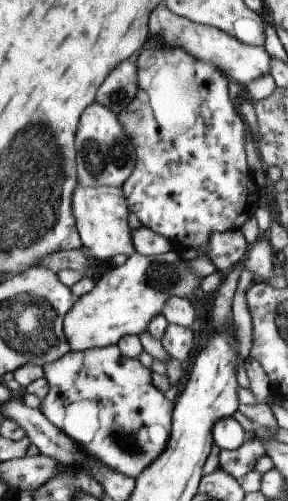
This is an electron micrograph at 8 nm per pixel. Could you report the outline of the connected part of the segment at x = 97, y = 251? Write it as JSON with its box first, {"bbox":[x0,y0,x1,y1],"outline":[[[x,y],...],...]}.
{"bbox":[70,181,136,261],"outline":[[[76,181],[70,197],[70,208],[80,237],[81,249],[87,255],[109,261],[117,253],[123,253],[128,258],[136,252],[131,243],[131,229],[126,220],[129,211],[121,188],[83,187]]]}

